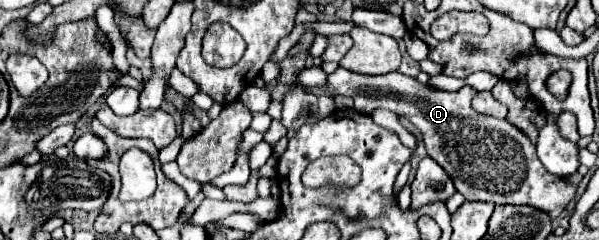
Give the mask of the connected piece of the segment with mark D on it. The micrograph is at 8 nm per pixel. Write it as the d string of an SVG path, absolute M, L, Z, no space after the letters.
M339 67L333 75L327 75L327 83L323 87L303 85L303 91L317 97L351 97L355 101L355 109L367 115L373 111L373 107L383 107L397 113L401 119L409 119L423 135L427 155L447 171L455 183L455 189L467 201L531 205L547 211L551 219L555 219L575 197L583 179L581 173L563 179L559 179L559 175L551 175L543 163L539 163L535 145L521 129L507 119L481 115L471 107L477 91L469 85L461 87L459 91L441 91L403 73L371 77Z

